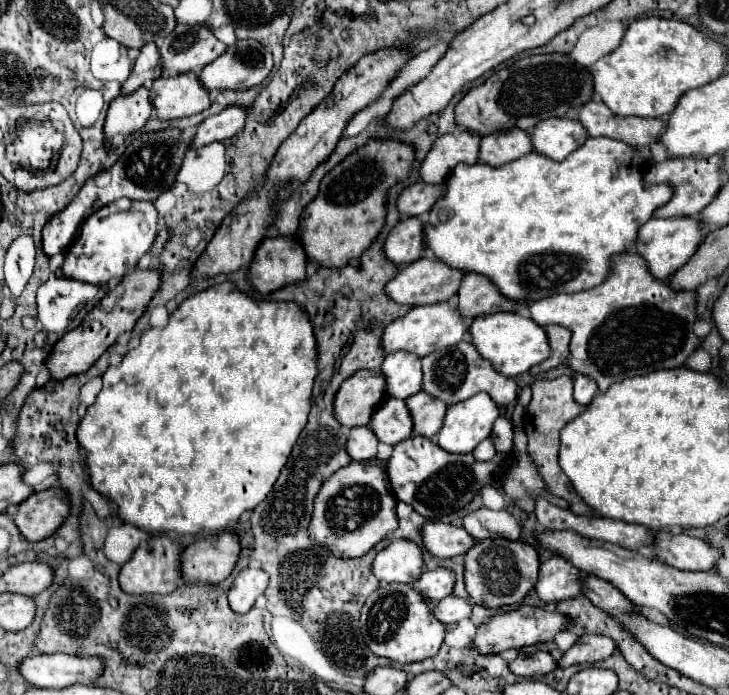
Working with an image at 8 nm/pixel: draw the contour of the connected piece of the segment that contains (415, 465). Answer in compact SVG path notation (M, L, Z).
M410 436L398 442L386 464L388 482L396 500L410 504L424 518L440 518L462 510L498 472L506 454L496 454L492 462L476 462L472 454L448 454L424 436Z

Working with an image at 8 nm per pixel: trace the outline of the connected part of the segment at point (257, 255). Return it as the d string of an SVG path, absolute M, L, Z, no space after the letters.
M266 236L254 252L254 260L248 268L248 282L256 292L266 296L282 286L304 280L304 274L306 274L306 252L300 240L294 236L292 238L290 236Z

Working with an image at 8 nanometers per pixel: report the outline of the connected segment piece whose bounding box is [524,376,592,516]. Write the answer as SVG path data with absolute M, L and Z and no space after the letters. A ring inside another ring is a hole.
M560 376L554 380L536 380L530 384L530 388L532 388L532 400L528 404L528 412L524 418L524 430L528 434L528 456L536 464L536 470L538 470L540 478L544 480L550 494L568 500L576 514L590 516L592 514L592 512L588 512L590 508L576 496L572 484L568 482L568 476L562 472L562 468L558 464L558 446L560 446L558 434L568 422L572 422L580 412L584 412L584 406L576 404L572 398L572 380L570 380L570 376Z

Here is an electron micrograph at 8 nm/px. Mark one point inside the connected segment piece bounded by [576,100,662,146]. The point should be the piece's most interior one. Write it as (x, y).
(597, 120)

